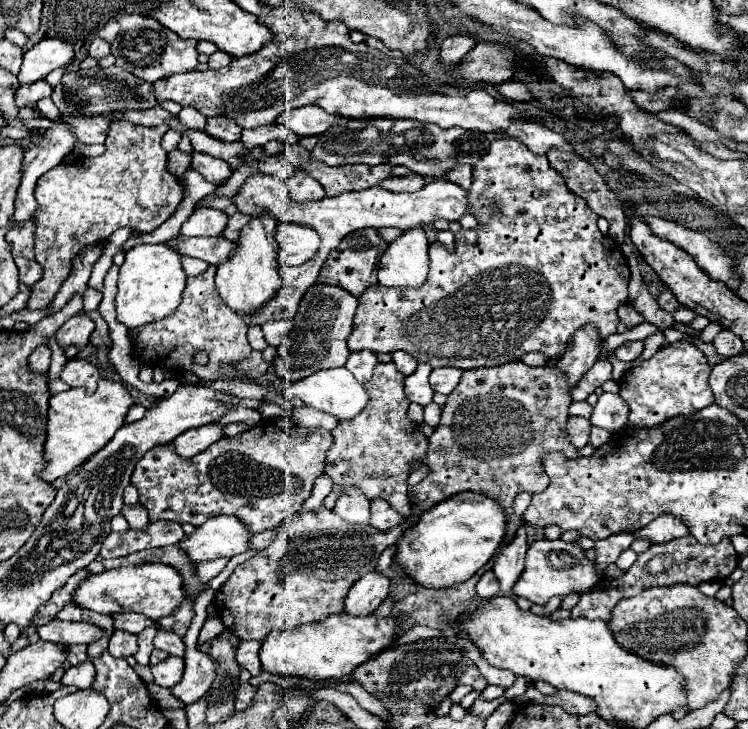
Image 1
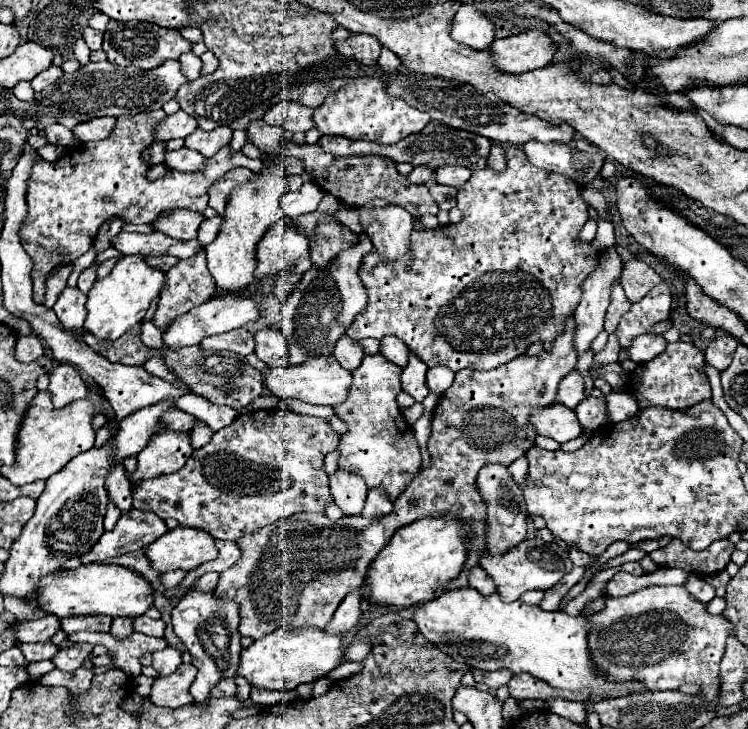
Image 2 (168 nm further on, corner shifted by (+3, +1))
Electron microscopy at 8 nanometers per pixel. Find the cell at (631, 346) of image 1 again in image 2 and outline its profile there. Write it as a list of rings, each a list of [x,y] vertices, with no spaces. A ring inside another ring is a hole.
[[[639,335],[635,337],[633,345],[627,349],[629,357],[635,361],[635,363],[645,363],[645,361],[651,361],[653,357],[661,355],[667,347],[667,341],[663,339],[663,335]]]

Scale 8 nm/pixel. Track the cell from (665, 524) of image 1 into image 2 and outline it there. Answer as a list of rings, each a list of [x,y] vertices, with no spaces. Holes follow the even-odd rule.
[[[671,537],[653,539],[653,541],[641,541],[641,543],[637,543],[637,547],[639,547],[639,549],[643,549],[645,553],[651,553],[651,551],[655,551],[655,549],[659,549],[659,547],[665,547],[669,541],[671,541]]]

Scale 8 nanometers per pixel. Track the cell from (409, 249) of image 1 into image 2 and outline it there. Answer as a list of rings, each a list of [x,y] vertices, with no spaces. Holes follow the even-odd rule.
[[[371,199],[369,203],[361,205],[361,217],[365,225],[365,233],[371,237],[373,247],[379,251],[379,255],[385,259],[397,259],[407,253],[409,249],[409,235],[413,231],[413,217],[399,205],[389,205],[385,199]]]

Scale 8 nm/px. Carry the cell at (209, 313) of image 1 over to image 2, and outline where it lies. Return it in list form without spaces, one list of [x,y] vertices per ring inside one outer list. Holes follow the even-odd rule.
[[[197,251],[197,255],[193,255],[193,257],[189,257],[189,259],[183,259],[183,261],[179,261],[177,265],[173,265],[173,267],[167,271],[165,277],[167,277],[167,279],[165,279],[165,287],[161,289],[161,301],[159,301],[157,311],[155,311],[155,315],[153,315],[153,323],[155,323],[161,331],[165,331],[167,325],[169,325],[175,317],[183,315],[185,311],[189,311],[189,309],[193,309],[193,307],[197,307],[197,305],[201,305],[201,303],[205,303],[207,299],[213,297],[213,293],[217,293],[217,285],[213,283],[213,277],[211,277],[209,271],[207,271],[207,259],[205,259],[205,253],[203,253],[203,251]]]

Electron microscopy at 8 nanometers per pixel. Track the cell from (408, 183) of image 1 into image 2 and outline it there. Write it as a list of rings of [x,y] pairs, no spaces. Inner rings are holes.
[[[419,165],[419,167],[415,167],[411,173],[409,173],[409,181],[411,183],[417,183],[417,185],[421,185],[421,183],[427,183],[429,179],[431,179],[431,175],[433,175],[433,167],[423,167],[423,165]]]

